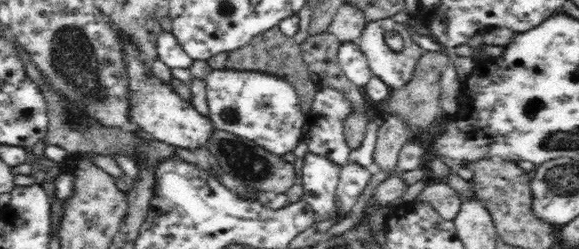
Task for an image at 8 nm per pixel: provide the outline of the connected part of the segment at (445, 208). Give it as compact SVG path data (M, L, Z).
M445 182L429 183L415 201L426 202L450 222L453 221L462 206L461 196Z

